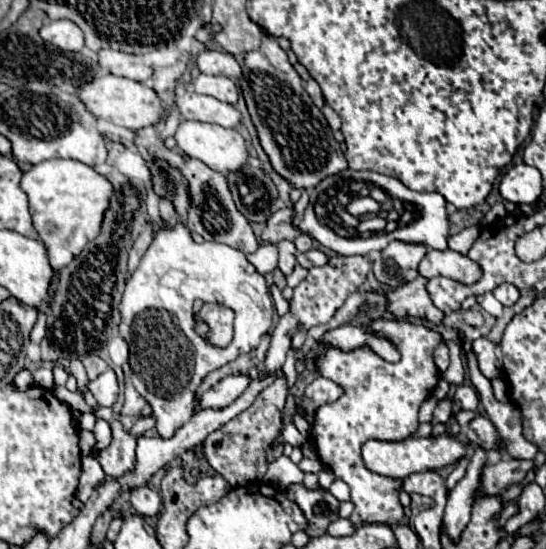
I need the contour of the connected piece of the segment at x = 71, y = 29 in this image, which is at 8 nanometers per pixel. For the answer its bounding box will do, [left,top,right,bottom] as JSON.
[41,19,85,51]

